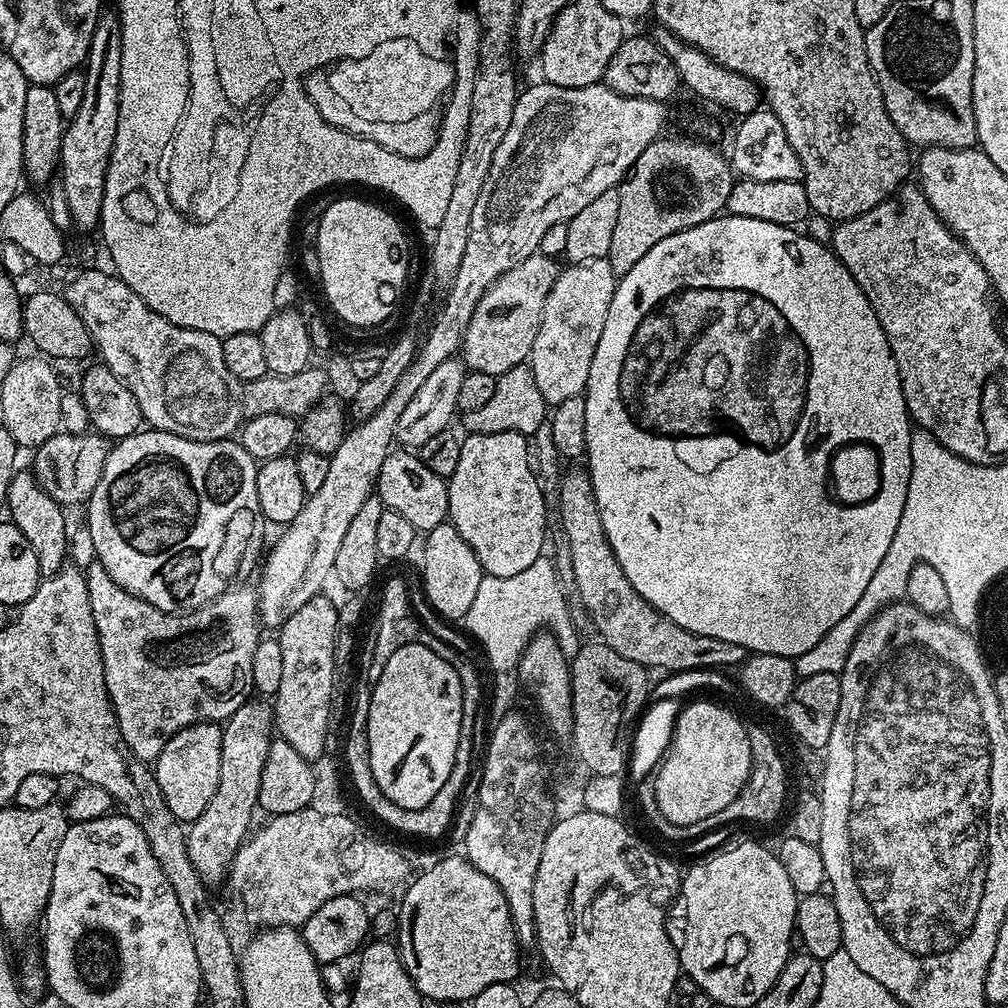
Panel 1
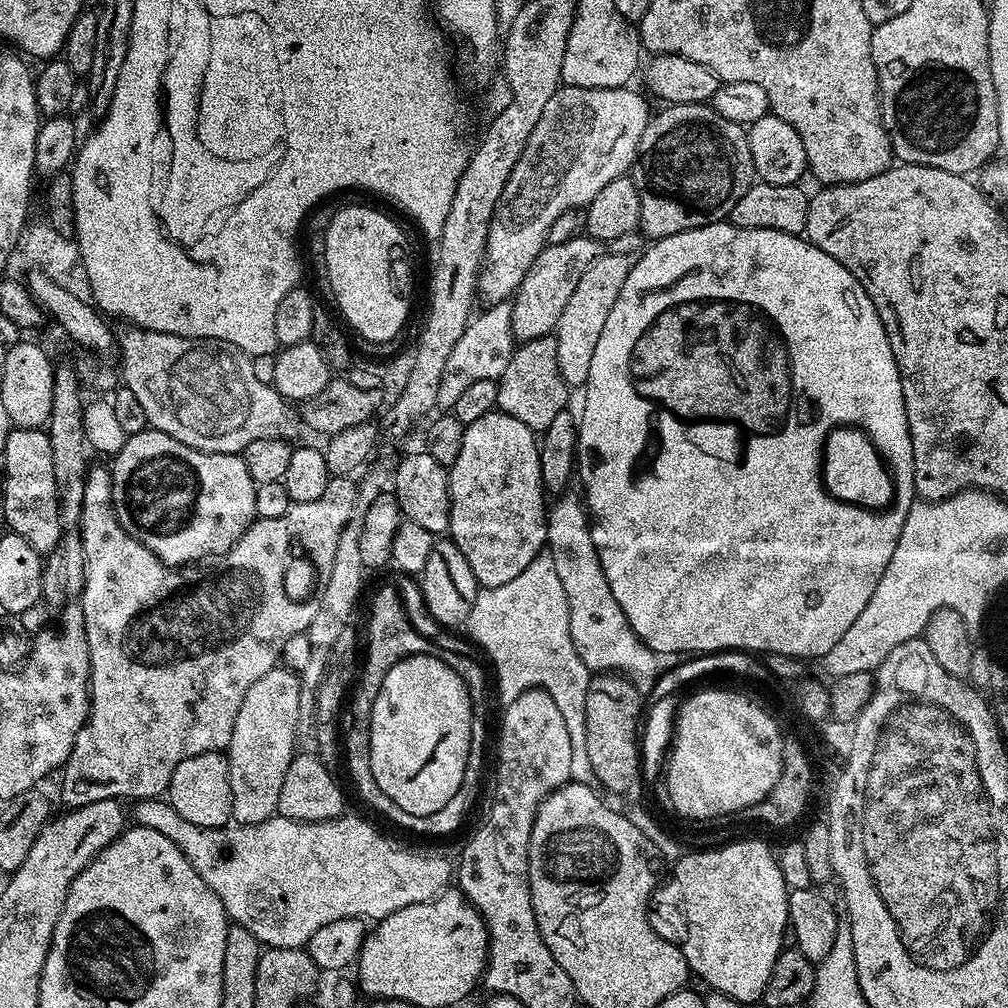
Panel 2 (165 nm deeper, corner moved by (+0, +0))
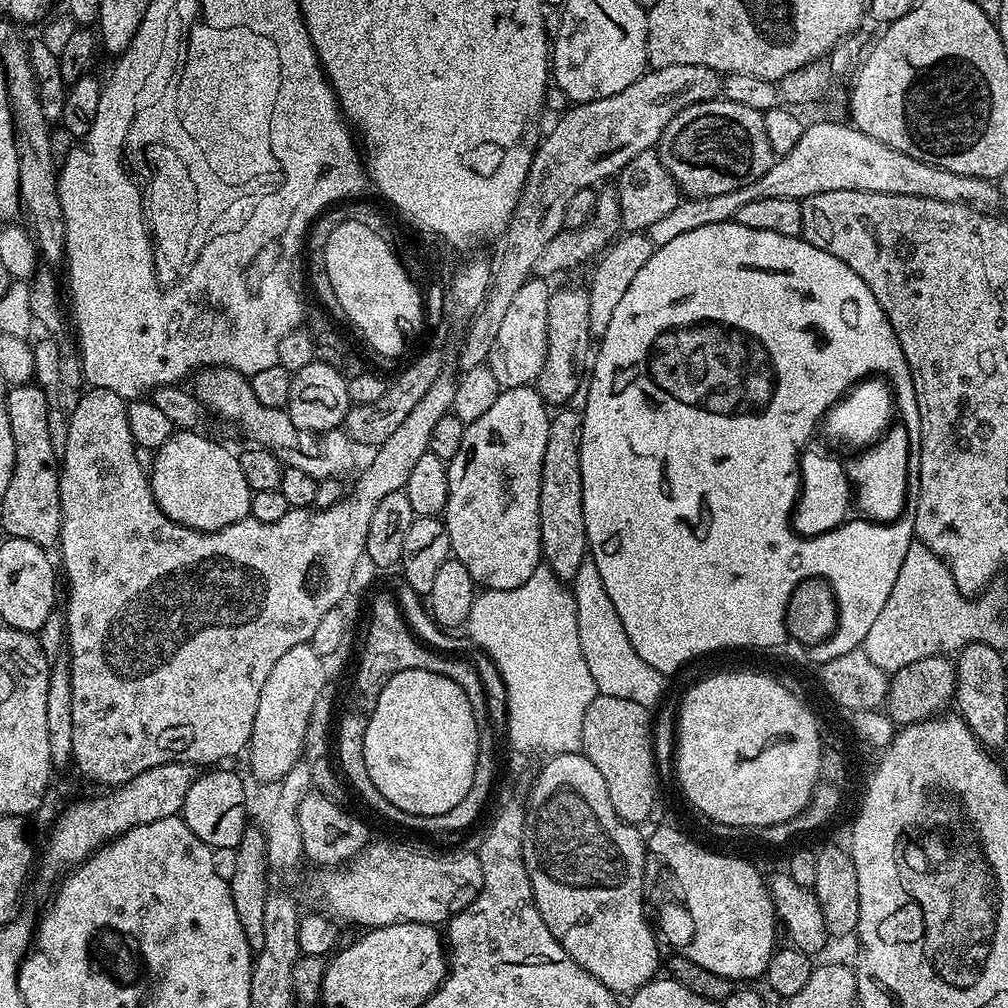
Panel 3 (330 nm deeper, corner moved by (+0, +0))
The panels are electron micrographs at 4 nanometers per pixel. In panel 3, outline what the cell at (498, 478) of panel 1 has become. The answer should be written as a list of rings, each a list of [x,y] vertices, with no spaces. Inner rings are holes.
[[[535,387],[503,389],[498,394],[498,402],[494,402],[482,418],[465,427],[458,454],[447,461],[448,501],[442,519],[450,534],[452,556],[470,570],[470,578],[481,589],[514,590],[514,586],[522,586],[522,582],[541,567],[538,498],[549,419],[549,405],[545,404]]]

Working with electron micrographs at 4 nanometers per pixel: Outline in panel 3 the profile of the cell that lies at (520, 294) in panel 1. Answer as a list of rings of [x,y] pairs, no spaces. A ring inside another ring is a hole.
[[[820,120],[817,124],[809,123],[794,150],[773,162],[770,170],[766,170],[758,182],[750,182],[750,186],[742,186],[742,190],[730,190],[730,194],[718,194],[714,198],[693,196],[681,199],[680,204],[666,214],[666,218],[648,228],[646,235],[652,239],[653,245],[659,246],[678,238],[678,234],[699,230],[702,226],[735,221],[738,210],[742,210],[746,202],[754,202],[758,198],[790,198],[802,202],[808,196],[830,190],[862,190],[874,194],[902,194],[910,198],[934,198],[938,202],[968,204],[989,214],[999,213],[1002,203],[999,183],[954,174],[954,170],[922,162],[922,158],[910,158],[910,154],[902,154],[902,150],[894,150],[886,146],[886,142],[878,142],[878,138],[862,134],[862,130],[855,128],[851,122],[839,124],[836,120]]]

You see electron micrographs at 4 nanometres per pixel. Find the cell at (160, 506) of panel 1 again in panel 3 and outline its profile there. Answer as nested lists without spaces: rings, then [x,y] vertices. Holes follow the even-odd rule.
[[[176,430],[172,436],[160,448],[155,449],[150,464],[150,479],[152,493],[162,510],[174,522],[178,522],[187,528],[193,528],[199,532],[213,532],[222,530],[239,520],[249,519],[252,510],[252,488],[242,475],[240,457],[234,451],[223,448],[216,440],[208,436],[199,436],[196,430]]]

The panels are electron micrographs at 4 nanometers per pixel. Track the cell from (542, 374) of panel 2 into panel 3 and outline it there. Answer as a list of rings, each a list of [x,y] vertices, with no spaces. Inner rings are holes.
[[[587,287],[560,288],[548,297],[548,357],[540,371],[540,377],[534,381],[534,387],[539,392],[545,404],[549,406],[564,406],[576,391],[581,391],[582,376],[580,371],[585,371],[586,361],[590,356],[588,343],[588,311],[590,298]]]

